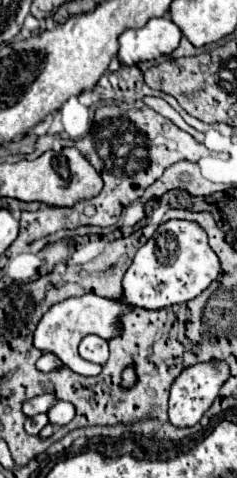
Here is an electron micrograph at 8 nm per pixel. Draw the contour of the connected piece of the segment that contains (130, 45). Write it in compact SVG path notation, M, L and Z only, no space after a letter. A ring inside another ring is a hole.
M164 17L150 19L140 29L128 29L120 35L118 59L122 65L138 65L172 53L182 39L180 29Z

